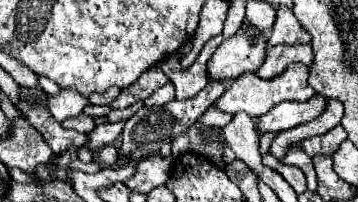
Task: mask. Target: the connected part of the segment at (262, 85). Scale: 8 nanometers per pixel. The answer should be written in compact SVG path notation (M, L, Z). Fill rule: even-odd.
M302 63L290 65L290 69L286 69L280 77L272 77L272 79L262 79L256 73L244 73L242 77L238 77L238 81L232 81L228 85L224 95L214 105L220 111L226 111L230 115L234 115L238 111L244 111L252 119L258 119L260 115L268 113L276 103L282 103L282 101L308 101L310 97L314 97L316 91L308 85L308 73L310 73L310 67L302 65Z

